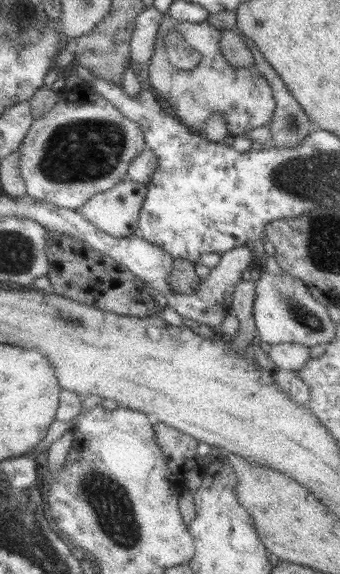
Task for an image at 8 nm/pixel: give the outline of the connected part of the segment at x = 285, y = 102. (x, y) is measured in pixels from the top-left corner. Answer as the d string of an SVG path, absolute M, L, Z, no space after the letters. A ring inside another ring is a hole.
M244 38L248 50L253 56L253 64L257 66L264 80L270 85L275 105L268 124L272 140L270 146L290 148L296 146L302 139L317 127L312 124L296 99L288 92L282 79L258 52L249 38Z

